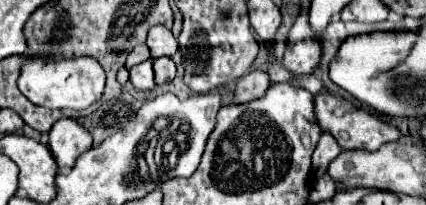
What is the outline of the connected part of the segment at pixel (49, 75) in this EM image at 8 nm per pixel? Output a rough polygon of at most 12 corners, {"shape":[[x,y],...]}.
{"shape":[[94,58],[26,62],[17,81],[44,108],[84,110],[100,100]]}

